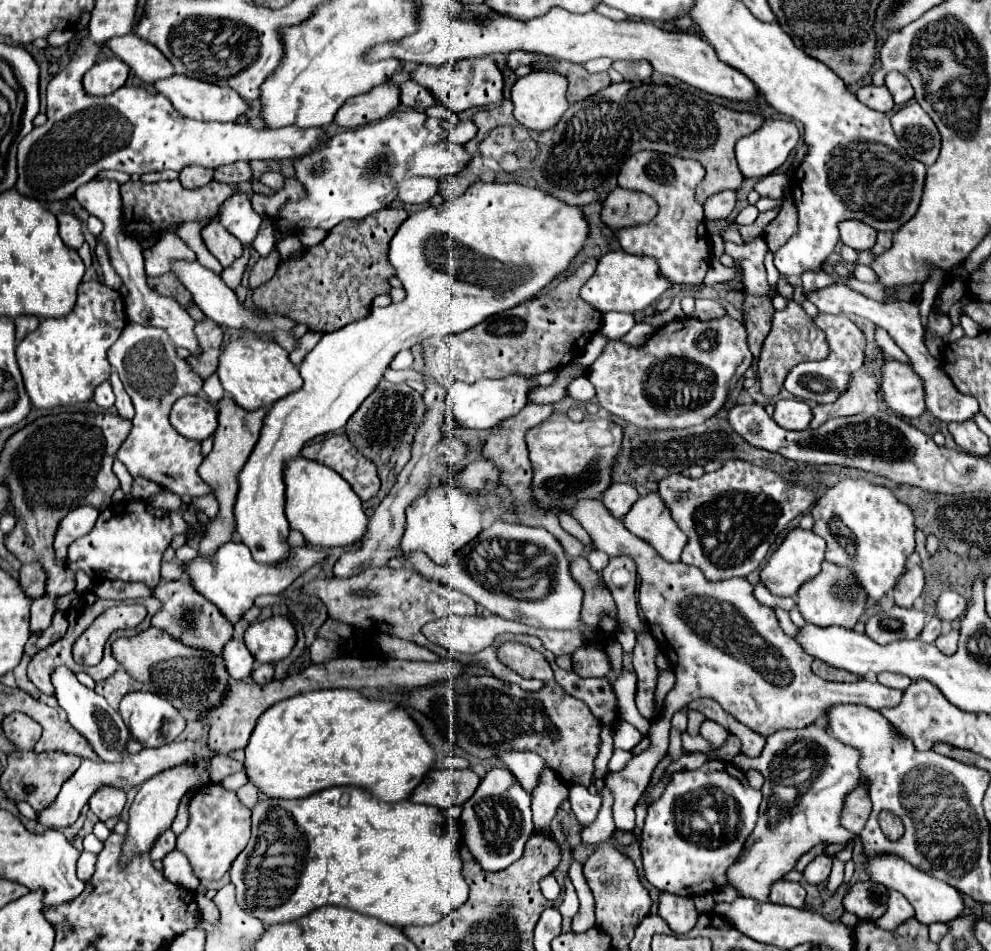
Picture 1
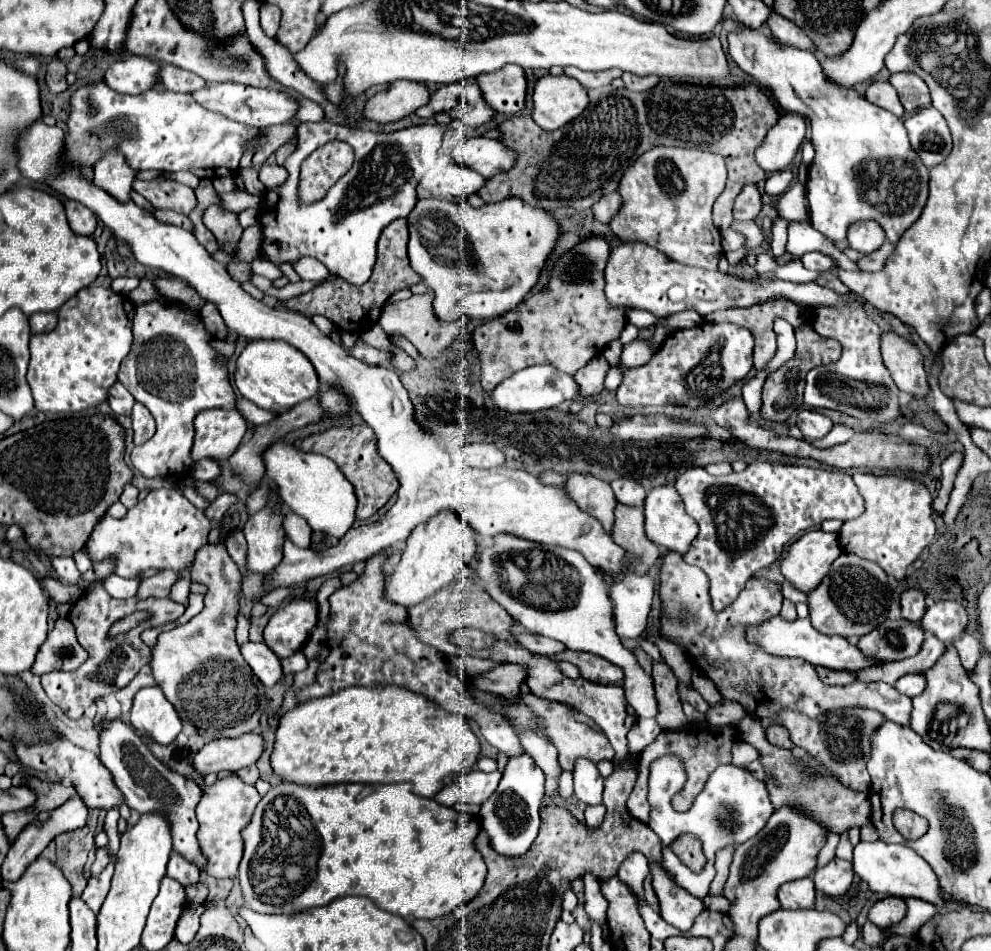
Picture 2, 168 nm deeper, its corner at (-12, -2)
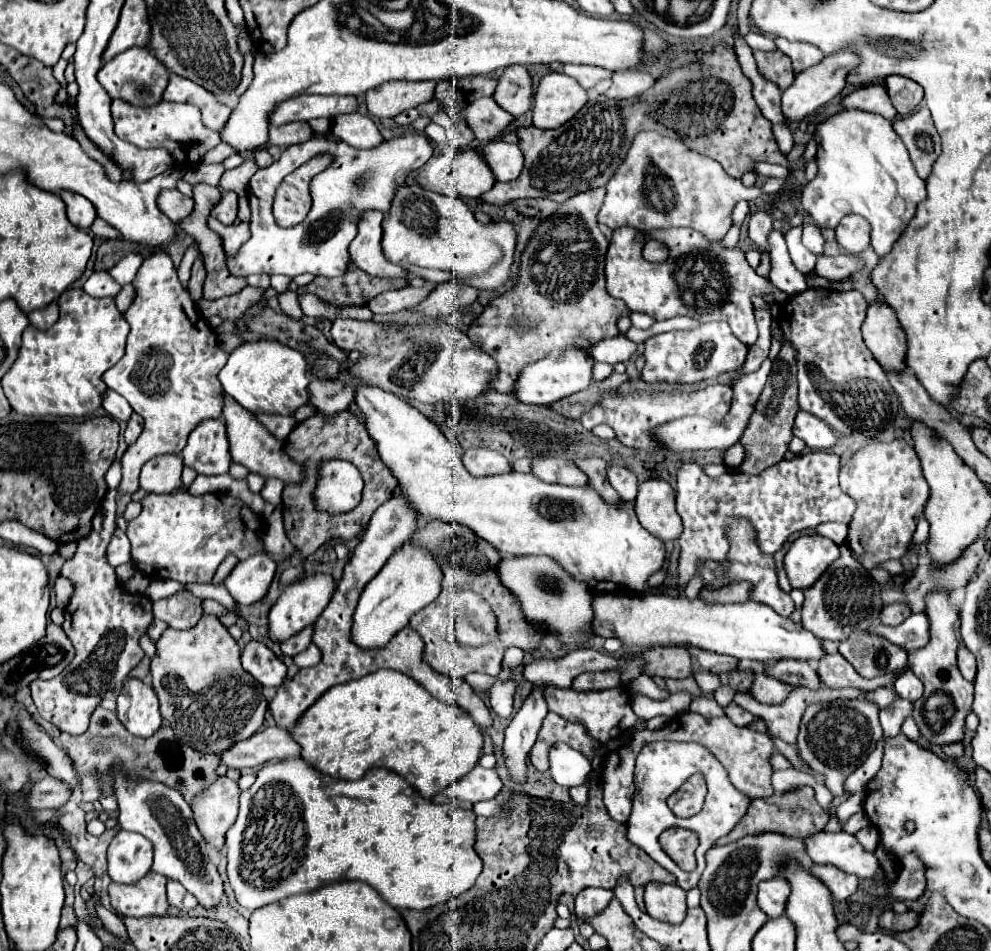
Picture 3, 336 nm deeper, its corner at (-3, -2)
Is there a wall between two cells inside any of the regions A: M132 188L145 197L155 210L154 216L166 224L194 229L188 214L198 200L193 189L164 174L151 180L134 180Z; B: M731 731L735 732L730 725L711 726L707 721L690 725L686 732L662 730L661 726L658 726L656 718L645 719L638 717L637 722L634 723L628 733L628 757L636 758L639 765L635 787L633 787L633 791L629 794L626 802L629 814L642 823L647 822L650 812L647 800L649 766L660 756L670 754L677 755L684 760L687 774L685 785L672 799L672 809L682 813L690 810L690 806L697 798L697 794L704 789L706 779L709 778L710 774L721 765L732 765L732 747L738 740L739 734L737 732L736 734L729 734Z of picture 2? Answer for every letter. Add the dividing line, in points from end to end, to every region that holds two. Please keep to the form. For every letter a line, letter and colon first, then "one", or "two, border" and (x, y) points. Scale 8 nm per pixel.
A: two, border (156, 209), (169, 209), (187, 215)
B: two, border (662, 730), (649, 744), (637, 758)

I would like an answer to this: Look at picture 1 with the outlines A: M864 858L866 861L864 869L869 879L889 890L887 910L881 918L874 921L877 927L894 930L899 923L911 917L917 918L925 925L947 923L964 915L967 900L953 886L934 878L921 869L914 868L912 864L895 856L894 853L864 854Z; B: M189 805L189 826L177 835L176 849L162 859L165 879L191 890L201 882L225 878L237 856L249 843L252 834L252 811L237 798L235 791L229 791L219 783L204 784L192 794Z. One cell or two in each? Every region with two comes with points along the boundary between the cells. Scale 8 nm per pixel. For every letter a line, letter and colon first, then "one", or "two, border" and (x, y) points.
A: two, border (889, 890), (898, 891), (904, 897), (913, 908), (914, 916)
B: two, border (176, 849), (186, 857), (192, 873), (201, 881)

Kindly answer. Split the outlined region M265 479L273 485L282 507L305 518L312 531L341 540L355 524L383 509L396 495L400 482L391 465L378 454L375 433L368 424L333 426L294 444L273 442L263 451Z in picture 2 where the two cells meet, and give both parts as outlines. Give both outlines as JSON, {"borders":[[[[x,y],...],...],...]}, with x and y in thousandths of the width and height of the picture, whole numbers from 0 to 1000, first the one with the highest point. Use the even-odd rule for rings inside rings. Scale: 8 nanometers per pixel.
{"borders":[[[[356,446],[356,448],[336,448],[327,454],[314,456],[297,464],[299,472],[305,475],[324,477],[338,486],[341,494],[346,497],[356,510],[360,524],[359,548],[369,549],[371,545],[386,535],[393,525],[400,521],[404,507],[395,489],[381,477],[381,465],[378,455],[371,446]]],[[[275,465],[265,474],[267,504],[275,510],[285,533],[308,545],[315,558],[330,560],[330,565],[344,568],[360,551],[360,524],[356,510],[341,494],[338,486],[315,475],[305,475],[297,467]]]]}

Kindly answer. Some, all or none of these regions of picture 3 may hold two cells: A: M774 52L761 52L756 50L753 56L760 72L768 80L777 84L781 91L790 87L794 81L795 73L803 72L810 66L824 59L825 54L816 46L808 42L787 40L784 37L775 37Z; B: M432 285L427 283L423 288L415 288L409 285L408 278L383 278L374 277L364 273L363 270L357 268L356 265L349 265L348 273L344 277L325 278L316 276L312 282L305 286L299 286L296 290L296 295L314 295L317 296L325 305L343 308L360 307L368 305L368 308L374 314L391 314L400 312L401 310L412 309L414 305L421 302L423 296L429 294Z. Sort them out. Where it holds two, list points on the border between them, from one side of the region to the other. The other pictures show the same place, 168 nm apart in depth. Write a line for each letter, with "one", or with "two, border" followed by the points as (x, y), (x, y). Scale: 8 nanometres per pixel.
A: two, border (777, 50), (779, 49), (790, 60), (791, 68), (795, 72)
B: two, border (409, 285), (382, 291), (368, 304)

